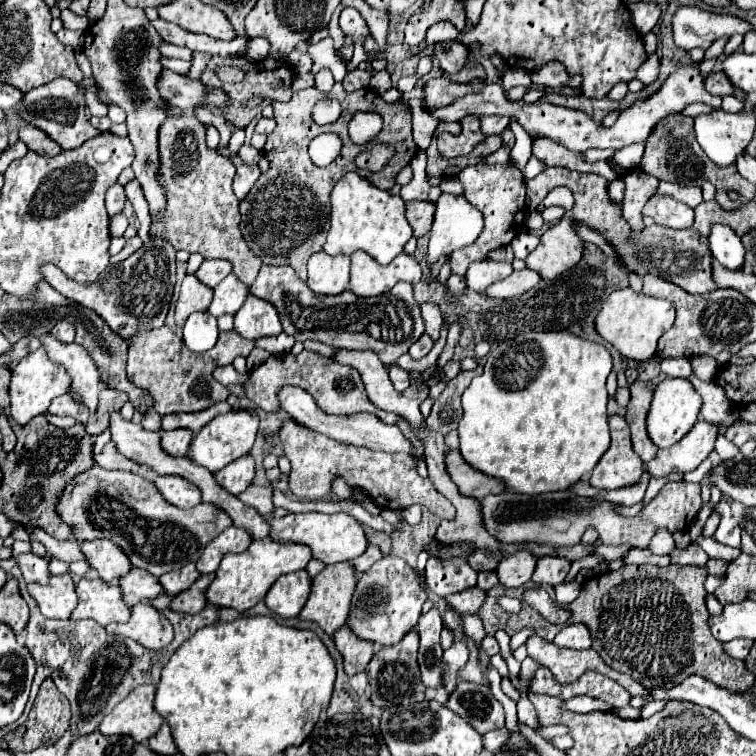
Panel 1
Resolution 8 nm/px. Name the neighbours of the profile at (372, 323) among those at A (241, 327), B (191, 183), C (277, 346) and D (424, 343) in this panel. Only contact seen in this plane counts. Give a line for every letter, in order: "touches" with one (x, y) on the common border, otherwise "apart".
A: touches (271, 305)
B: touches (256, 275)
C: touches (289, 335)
D: touches (413, 343)

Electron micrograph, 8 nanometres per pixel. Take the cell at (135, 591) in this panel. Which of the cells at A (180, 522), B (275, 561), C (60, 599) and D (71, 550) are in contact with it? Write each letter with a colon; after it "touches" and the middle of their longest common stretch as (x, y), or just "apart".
A: touches (146, 570)
B: apart
C: apart
D: apart

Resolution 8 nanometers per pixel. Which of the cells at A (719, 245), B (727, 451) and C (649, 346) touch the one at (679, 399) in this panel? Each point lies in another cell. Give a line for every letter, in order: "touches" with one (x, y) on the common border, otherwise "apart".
A: apart
B: apart
C: apart

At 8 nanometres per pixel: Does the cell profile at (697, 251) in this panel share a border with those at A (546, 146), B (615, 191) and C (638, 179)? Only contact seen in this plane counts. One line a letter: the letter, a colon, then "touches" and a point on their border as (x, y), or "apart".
A: touches (580, 171)
B: touches (610, 197)
C: touches (629, 222)

